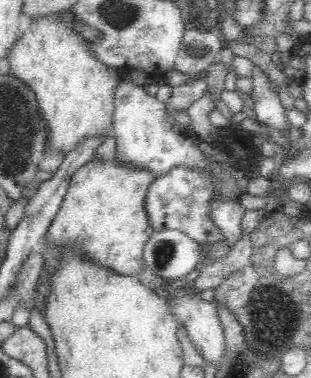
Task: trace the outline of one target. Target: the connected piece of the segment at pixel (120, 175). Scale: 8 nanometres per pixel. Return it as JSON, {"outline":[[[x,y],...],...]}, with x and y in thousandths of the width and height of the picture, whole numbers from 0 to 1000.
{"outline":[[[373,413],[347,421],[347,426],[315,426],[315,421],[289,415],[267,442],[241,452],[193,556],[161,593],[154,619],[135,643],[138,672],[132,683],[145,704],[138,704],[125,728],[116,820],[135,828],[135,817],[145,812],[148,751],[141,749],[148,749],[148,706],[180,701],[174,685],[180,685],[190,664],[177,661],[190,646],[251,646],[280,675],[299,680],[302,690],[331,696],[341,706],[392,728],[444,728],[463,712],[460,656],[495,616],[495,601],[489,601],[476,561],[469,561],[469,516],[476,516],[482,489],[502,474],[495,455],[469,450],[469,444],[444,444],[444,439],[431,439],[431,431],[415,431],[415,426],[386,426]]]}

